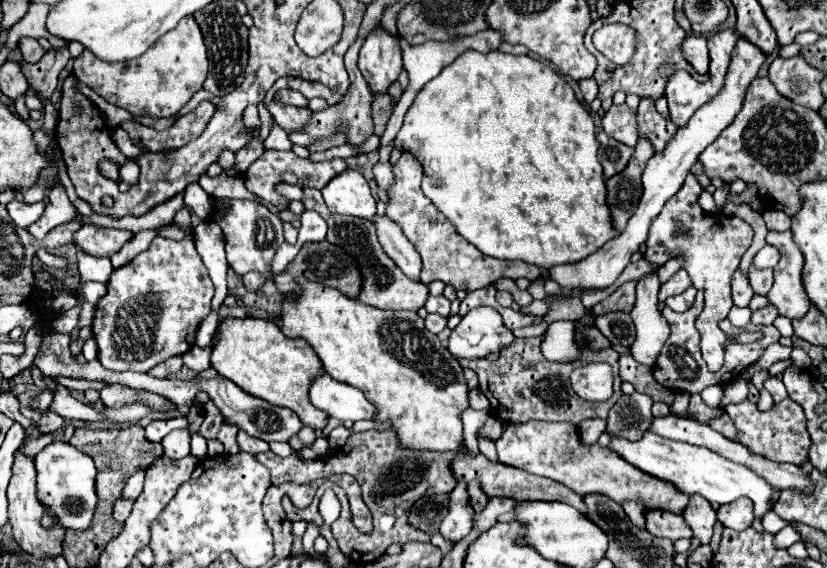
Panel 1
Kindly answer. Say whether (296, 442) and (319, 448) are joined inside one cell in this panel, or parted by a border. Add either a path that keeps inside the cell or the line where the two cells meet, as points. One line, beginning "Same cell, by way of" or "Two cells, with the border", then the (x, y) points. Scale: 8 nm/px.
Two cells, with the border (297, 453), (299, 450), (304, 451), (304, 449), (313, 446), (317, 438)

